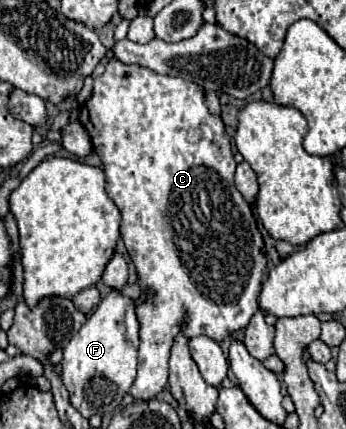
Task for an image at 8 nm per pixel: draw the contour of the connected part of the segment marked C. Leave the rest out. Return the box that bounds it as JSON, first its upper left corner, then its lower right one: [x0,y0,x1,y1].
[80,59,266,401]

